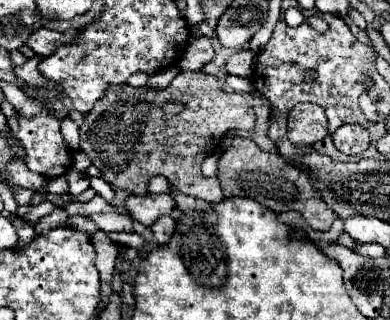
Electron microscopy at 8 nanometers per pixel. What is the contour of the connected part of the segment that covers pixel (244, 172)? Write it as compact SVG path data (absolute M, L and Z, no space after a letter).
M232 138L232 146L218 156L218 174L222 194L226 198L244 196L272 208L274 212L300 212L314 230L328 230L336 220L336 214L320 200L320 194L312 188L310 178L304 172L288 164L278 154L266 154L258 150L258 146L248 138Z

